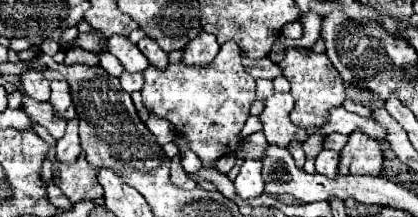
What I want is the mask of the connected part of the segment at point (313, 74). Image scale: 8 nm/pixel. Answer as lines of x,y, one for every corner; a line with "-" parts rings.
290,47
284,51
284,59
280,61
280,69
292,85
290,93
294,97
296,105
290,113
290,119
296,127
310,129
314,125
324,123
328,111
334,107
340,107
342,101
346,99
344,81
324,53
314,53
310,49
292,49

